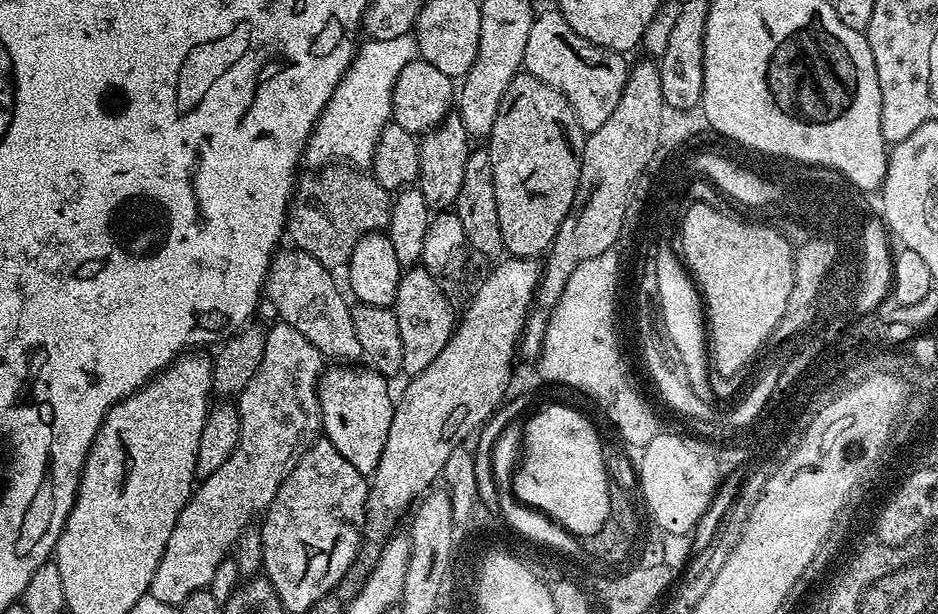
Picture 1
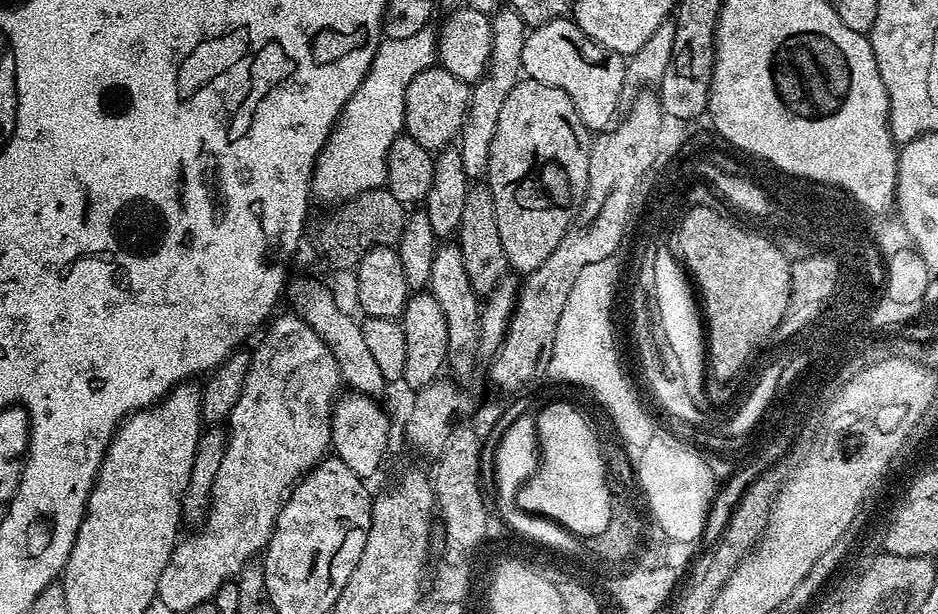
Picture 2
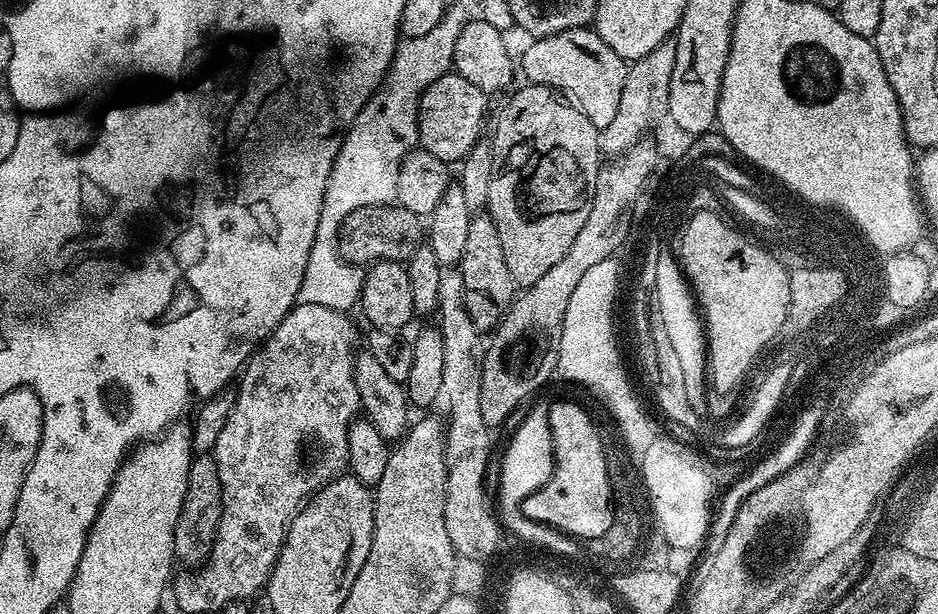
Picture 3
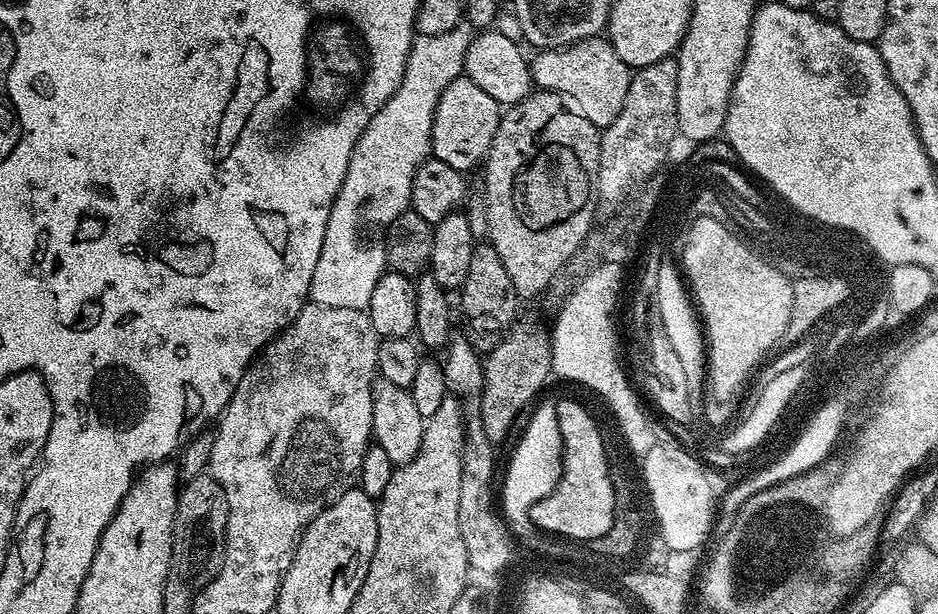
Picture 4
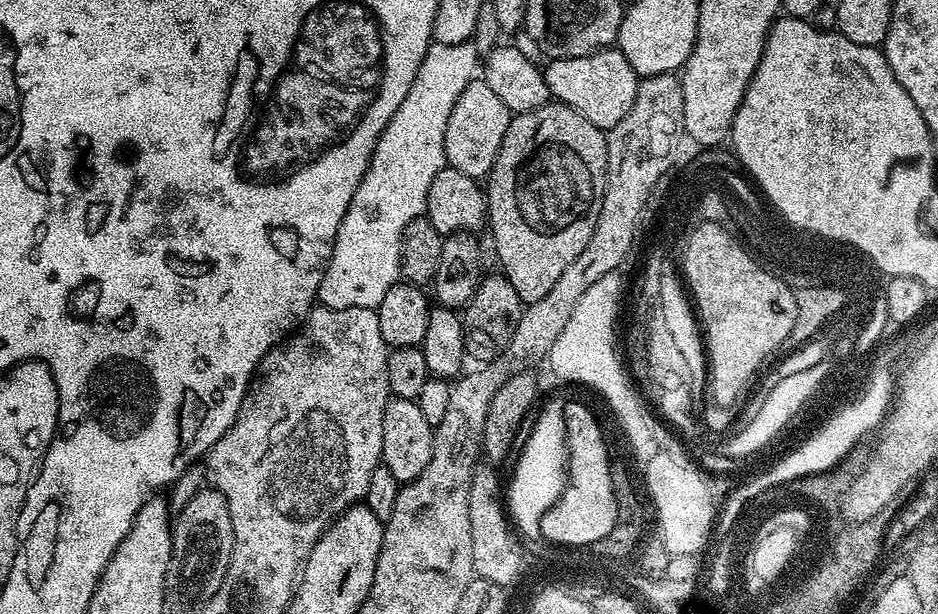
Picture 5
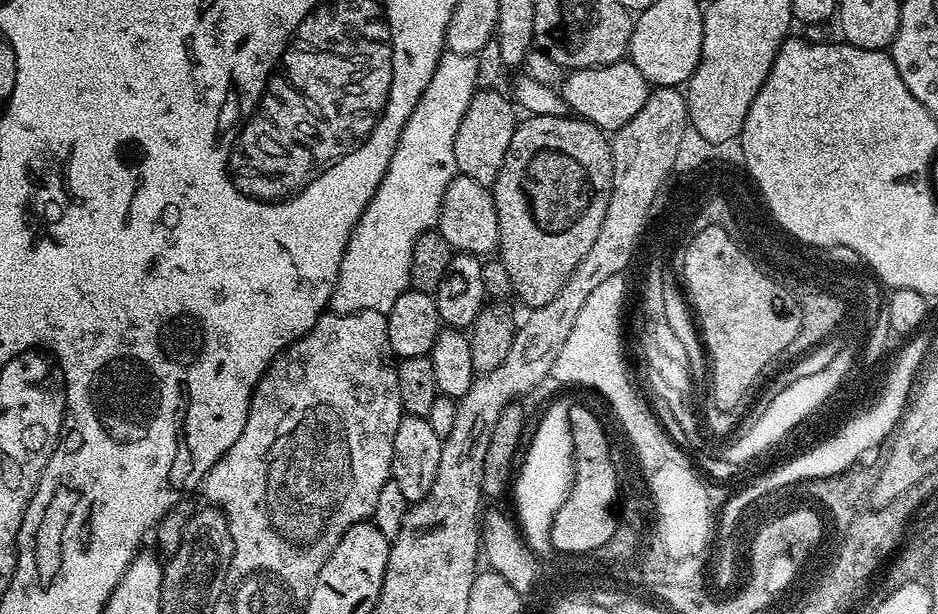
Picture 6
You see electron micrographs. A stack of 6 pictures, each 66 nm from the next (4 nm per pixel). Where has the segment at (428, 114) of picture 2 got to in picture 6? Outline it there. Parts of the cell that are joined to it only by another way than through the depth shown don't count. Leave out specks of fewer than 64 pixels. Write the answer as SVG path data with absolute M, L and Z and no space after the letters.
M500 90L477 91L458 126L458 134L454 134L457 173L466 178L474 178L474 182L485 186L492 185L498 178L498 170L506 158L506 150L510 150L510 138L514 138L518 123L513 101L505 93L504 96Z

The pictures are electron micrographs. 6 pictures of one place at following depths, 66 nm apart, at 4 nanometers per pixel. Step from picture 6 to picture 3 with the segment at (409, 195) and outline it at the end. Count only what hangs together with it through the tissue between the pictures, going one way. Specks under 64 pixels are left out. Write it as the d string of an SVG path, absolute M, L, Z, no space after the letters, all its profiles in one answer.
M449 3L442 22L438 22L434 30L422 34L422 38L401 39L383 84L348 125L326 182L314 246L310 246L306 274L302 274L300 300L303 303L326 306L342 313L352 310L348 308L357 307L364 285L364 272L341 256L340 225L355 208L376 208L379 204L391 204L396 200L400 161L407 152L417 147L420 139L416 117L420 96L453 67L456 43L469 19L466 5Z

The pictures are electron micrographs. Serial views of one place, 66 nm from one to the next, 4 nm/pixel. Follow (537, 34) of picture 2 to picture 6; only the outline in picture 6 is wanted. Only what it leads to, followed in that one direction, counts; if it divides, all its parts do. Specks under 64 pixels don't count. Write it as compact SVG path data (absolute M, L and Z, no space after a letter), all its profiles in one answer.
M627 58L614 61L613 64L574 69L562 80L562 95L569 109L581 120L589 120L598 126L605 134L614 134L626 126L626 122L630 122L630 118L634 118L634 114L646 106L649 91L647 78Z

